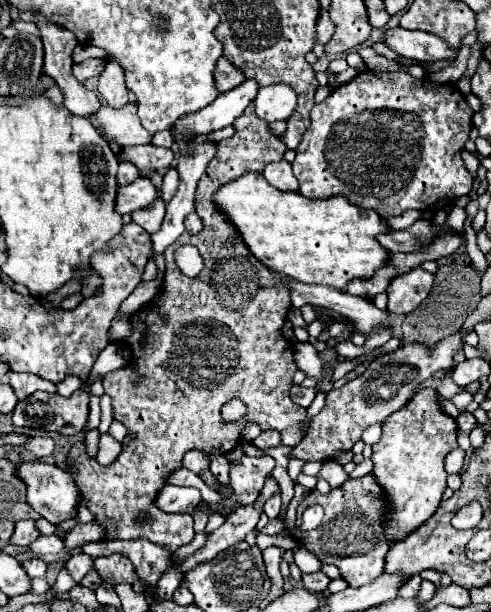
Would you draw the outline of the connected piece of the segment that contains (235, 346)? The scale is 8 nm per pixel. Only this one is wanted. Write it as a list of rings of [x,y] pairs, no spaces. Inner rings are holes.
[[[253,101],[233,123],[233,127],[233,137],[215,143],[215,157],[213,161],[209,161],[209,167],[205,169],[205,175],[201,177],[197,187],[197,215],[203,219],[205,229],[199,235],[185,233],[171,247],[165,249],[167,273],[161,285],[161,293],[155,299],[155,303],[149,303],[145,309],[137,311],[131,317],[133,333],[121,341],[133,351],[135,357],[127,367],[115,369],[103,377],[105,393],[113,397],[115,419],[127,427],[127,437],[123,439],[121,453],[111,465],[101,465],[95,457],[89,457],[85,441],[79,441],[67,453],[67,469],[75,479],[83,499],[87,501],[87,509],[95,515],[95,521],[105,529],[103,541],[139,539],[147,535],[149,541],[161,541],[161,547],[169,549],[169,553],[175,553],[179,547],[193,541],[193,517],[163,513],[155,505],[155,499],[159,491],[167,485],[167,477],[175,473],[179,467],[183,467],[183,455],[187,451],[201,449],[225,455],[227,451],[239,445],[241,431],[247,419],[257,423],[263,431],[277,429],[281,433],[283,445],[289,447],[297,445],[307,433],[307,409],[295,405],[289,397],[289,391],[293,387],[293,375],[299,369],[293,357],[293,343],[289,343],[283,335],[283,325],[291,309],[291,293],[287,287],[289,277],[273,273],[259,259],[255,259],[237,227],[213,201],[213,195],[233,179],[239,179],[249,171],[263,171],[263,167],[271,161],[281,161],[287,147],[283,139],[279,139],[269,129],[269,123],[257,117]],[[185,243],[195,245],[205,261],[203,271],[193,279],[183,275],[175,263],[175,251]],[[133,375],[137,375],[139,379],[133,381]],[[233,397],[247,403],[247,417],[235,425],[227,425],[221,419],[221,405],[225,405]],[[137,511],[147,511],[151,515],[151,521],[139,527],[133,525]]]

